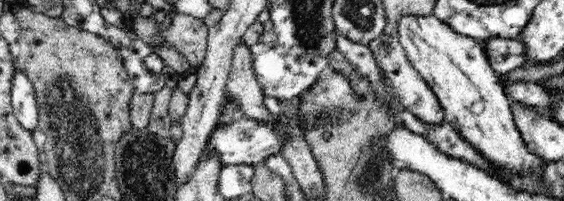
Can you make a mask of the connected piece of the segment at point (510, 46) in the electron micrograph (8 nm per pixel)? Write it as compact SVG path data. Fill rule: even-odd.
M496 37L485 38L479 41L485 42L485 55L487 56L490 66L495 70L497 74L506 74L511 70L516 70L516 68L520 68L521 66L525 65L527 57L525 56L525 48L523 42L520 42L517 38L509 39Z

